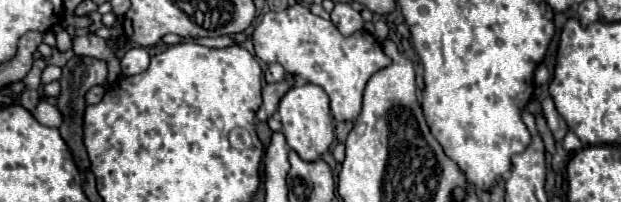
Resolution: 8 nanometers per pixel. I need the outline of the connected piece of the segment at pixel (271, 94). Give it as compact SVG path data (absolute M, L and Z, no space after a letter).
M266 84L264 88L262 88L262 106L260 106L260 116L264 118L264 120L268 120L268 116L274 112L274 108L278 106L278 100L280 100L280 96L282 96L282 92L284 92L286 88L284 88L284 84Z

